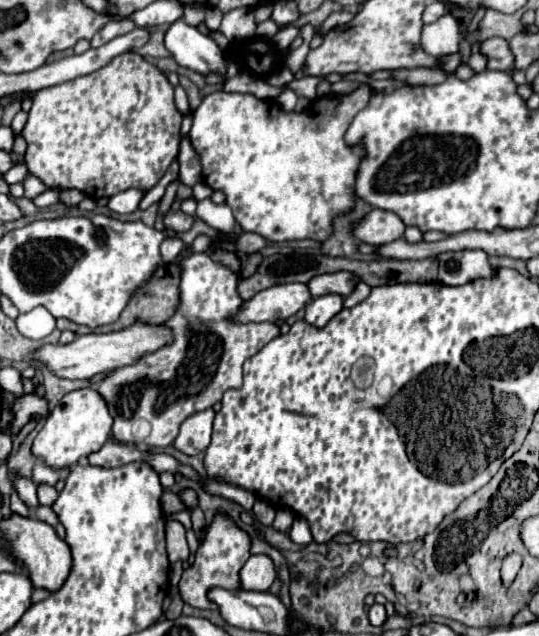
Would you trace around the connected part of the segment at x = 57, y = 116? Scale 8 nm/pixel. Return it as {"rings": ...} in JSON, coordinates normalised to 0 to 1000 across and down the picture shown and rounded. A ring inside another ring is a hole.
{"rings":[[[236,82],[213,88],[199,104],[161,119],[72,142],[61,154],[54,189],[39,214],[50,220],[46,258],[87,296],[143,296],[165,311],[184,314],[191,308],[210,308],[228,296],[284,296],[328,248],[332,201],[336,179],[325,167],[321,135],[310,119],[291,104],[269,97],[258,85]],[[258,151],[273,151],[262,170],[254,170]]]}

